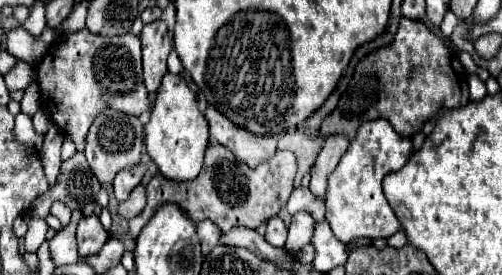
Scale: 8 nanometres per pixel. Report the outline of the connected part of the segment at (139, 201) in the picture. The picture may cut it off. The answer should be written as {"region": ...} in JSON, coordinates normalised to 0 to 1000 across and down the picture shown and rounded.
{"region":[[[273,673],[273,680],[261,695],[257,724],[245,731],[245,738],[237,738],[233,775],[237,775],[237,789],[245,789],[245,796],[261,796],[261,789],[277,782],[277,775],[285,767],[285,753],[289,753],[289,680],[285,680],[285,673]]]}

